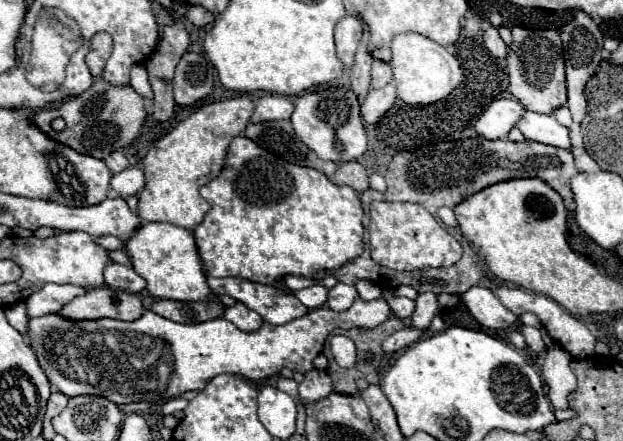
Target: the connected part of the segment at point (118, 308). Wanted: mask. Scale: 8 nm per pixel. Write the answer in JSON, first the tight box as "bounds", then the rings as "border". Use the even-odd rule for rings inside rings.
{"bounds":[60,286,144,320],"border":[[[110,286],[86,290],[86,294],[76,296],[60,310],[60,316],[66,320],[138,320],[144,314],[144,306],[136,294],[114,290]]]}

